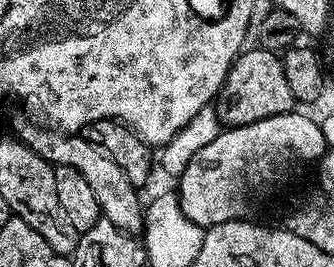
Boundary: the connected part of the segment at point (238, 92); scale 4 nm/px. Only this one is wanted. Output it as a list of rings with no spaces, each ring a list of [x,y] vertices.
[[[260,46],[251,47],[251,51],[243,50],[235,59],[216,96],[216,114],[223,128],[248,125],[252,121],[264,121],[295,110],[296,100],[288,86],[288,77],[284,77],[281,58]]]

